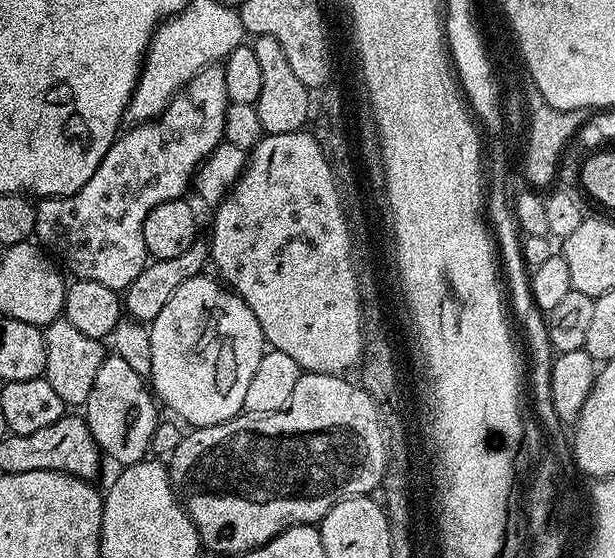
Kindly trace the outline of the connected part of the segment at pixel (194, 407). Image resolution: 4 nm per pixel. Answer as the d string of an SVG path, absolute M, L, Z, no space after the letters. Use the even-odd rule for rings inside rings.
M201 273L190 281L182 281L182 285L172 291L170 301L162 305L162 313L158 313L150 325L151 390L163 406L165 403L173 411L172 415L177 420L185 419L192 423L188 425L193 428L225 423L243 412L246 389L266 350L266 340L258 325L258 317L254 317L252 310L239 295L215 278L207 279L206 276Z

